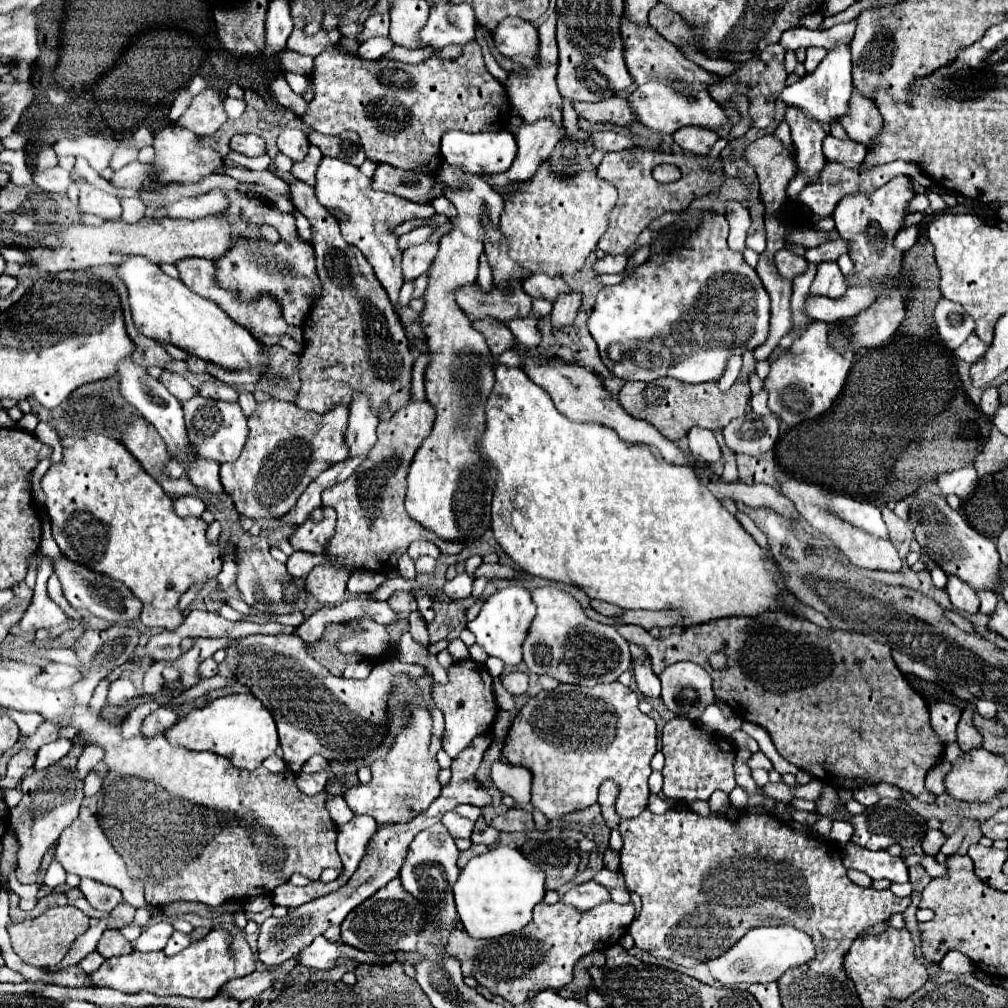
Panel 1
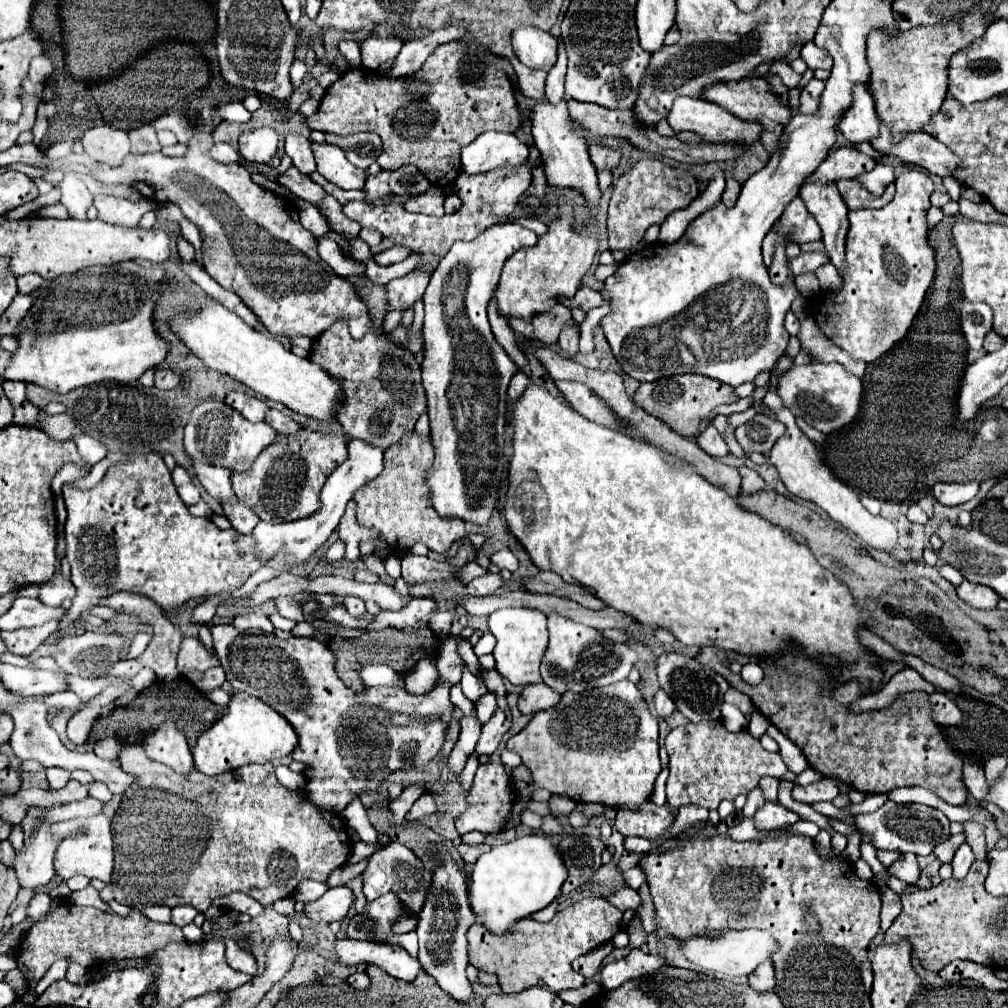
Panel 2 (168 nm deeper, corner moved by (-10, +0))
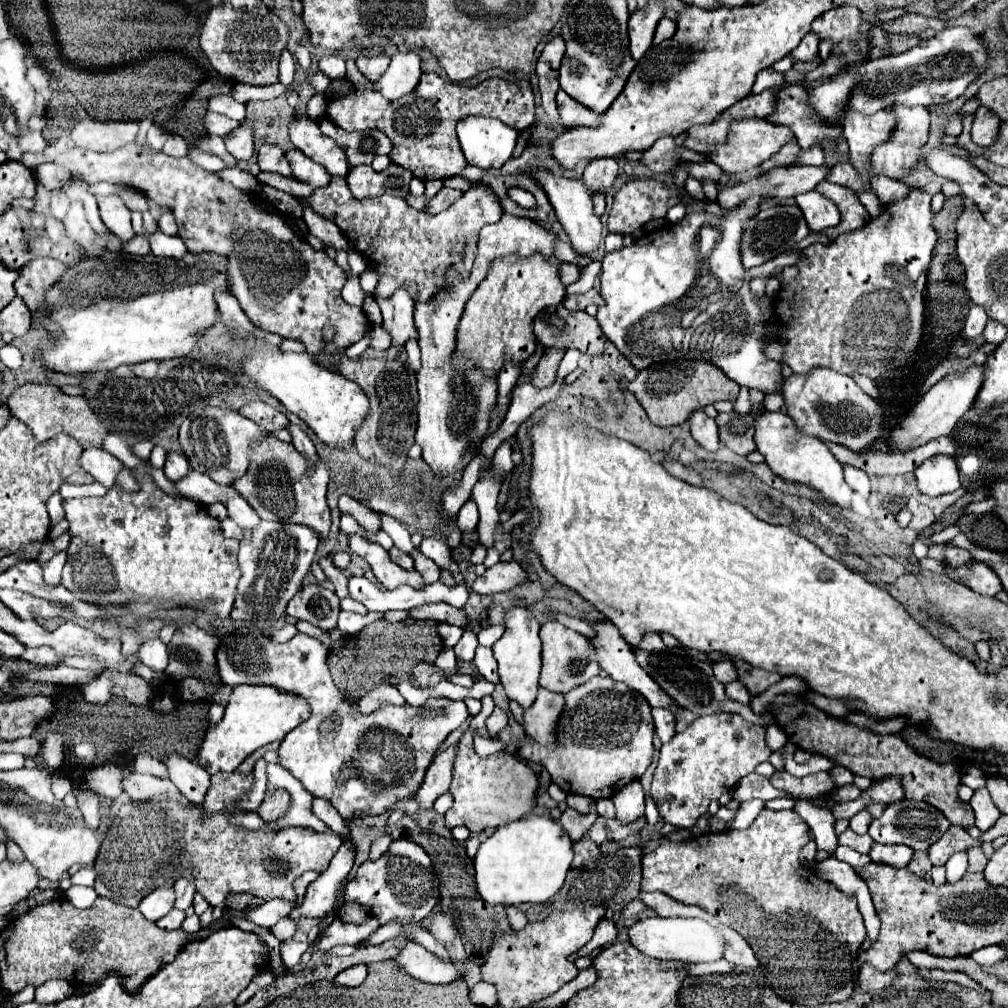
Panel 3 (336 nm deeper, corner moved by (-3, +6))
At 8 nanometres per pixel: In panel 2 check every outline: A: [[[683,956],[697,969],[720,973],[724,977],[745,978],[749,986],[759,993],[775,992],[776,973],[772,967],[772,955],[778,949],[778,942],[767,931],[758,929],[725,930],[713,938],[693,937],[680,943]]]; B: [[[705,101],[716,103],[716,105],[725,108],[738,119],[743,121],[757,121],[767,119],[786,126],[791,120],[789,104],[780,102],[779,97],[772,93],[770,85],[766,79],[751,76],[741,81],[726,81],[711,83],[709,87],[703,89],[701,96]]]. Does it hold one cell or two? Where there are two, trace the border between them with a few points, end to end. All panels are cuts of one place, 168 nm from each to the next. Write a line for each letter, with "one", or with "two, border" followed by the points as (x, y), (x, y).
A: two, border (770, 962), (763, 962), (745, 978)
B: one

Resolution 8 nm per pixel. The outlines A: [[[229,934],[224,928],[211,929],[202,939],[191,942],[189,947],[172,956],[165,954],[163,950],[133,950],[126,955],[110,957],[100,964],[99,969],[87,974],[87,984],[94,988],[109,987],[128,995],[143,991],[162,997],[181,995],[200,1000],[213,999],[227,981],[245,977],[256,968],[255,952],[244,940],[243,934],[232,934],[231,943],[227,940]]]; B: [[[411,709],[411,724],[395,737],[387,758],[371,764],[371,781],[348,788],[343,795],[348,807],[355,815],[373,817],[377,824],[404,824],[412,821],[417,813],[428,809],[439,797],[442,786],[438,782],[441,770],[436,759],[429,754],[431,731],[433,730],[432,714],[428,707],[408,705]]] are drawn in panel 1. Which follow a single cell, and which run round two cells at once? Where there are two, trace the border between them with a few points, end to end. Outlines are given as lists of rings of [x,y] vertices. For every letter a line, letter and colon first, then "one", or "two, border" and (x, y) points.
A: one
B: one

